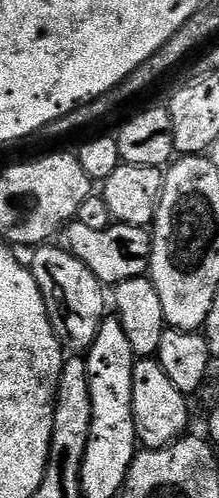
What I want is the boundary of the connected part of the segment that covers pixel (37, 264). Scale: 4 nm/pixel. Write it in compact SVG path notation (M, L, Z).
M60 245L38 246L32 255L31 270L43 293L47 317L55 329L55 337L66 352L88 352L89 346L95 341L95 333L99 333L99 325L107 317L106 288L95 277L95 273L91 273L87 265L83 265L83 261L63 250Z

